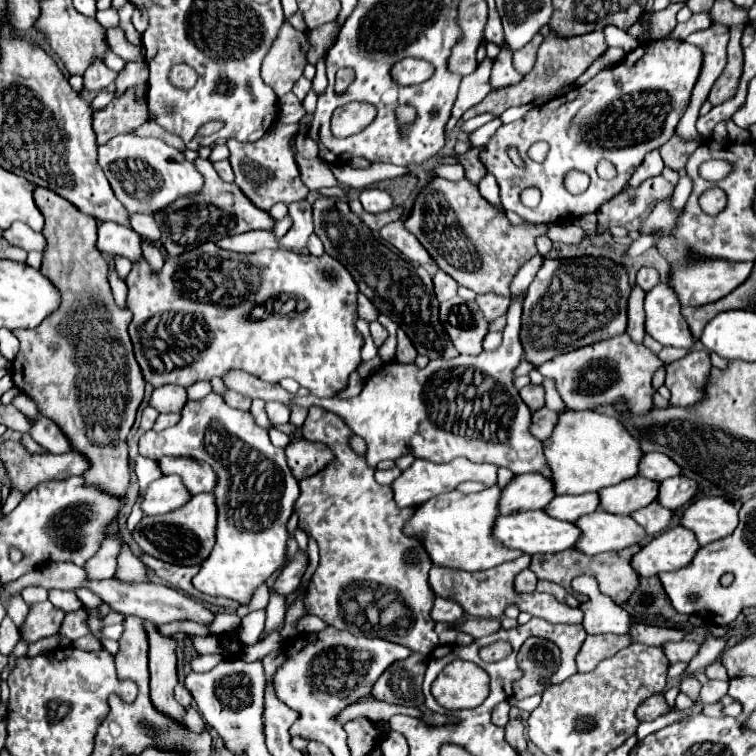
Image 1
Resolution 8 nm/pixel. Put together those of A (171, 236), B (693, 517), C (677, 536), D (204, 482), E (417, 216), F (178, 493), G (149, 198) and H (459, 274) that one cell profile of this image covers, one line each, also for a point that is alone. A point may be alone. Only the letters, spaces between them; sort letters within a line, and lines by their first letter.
A
B
C
D
E H
F
G

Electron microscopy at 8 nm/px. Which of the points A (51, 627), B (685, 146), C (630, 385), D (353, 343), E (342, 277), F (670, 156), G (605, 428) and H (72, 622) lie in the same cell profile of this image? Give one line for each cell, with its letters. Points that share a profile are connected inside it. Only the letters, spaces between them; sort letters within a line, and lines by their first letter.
A
B F
C
D E
G
H

